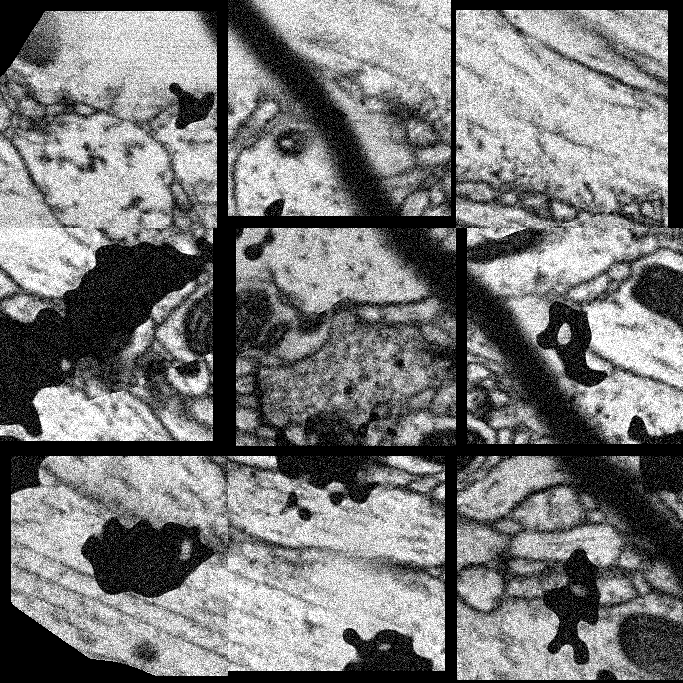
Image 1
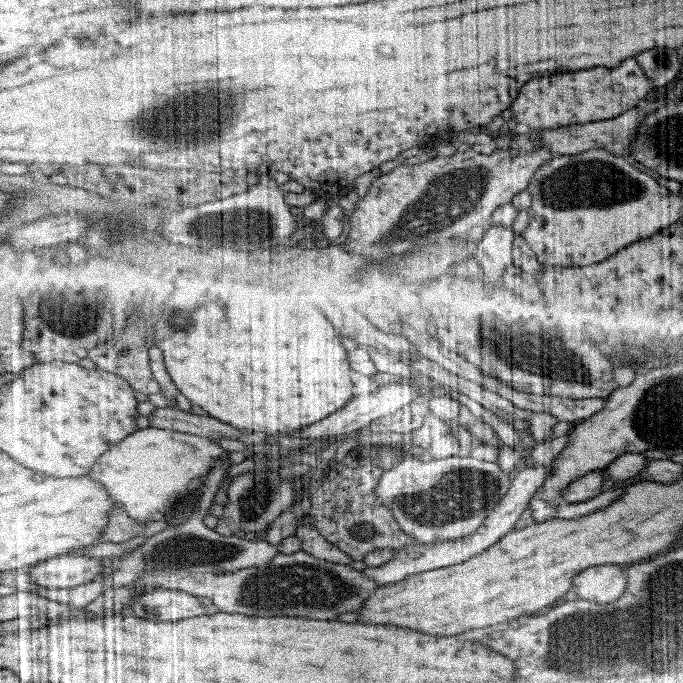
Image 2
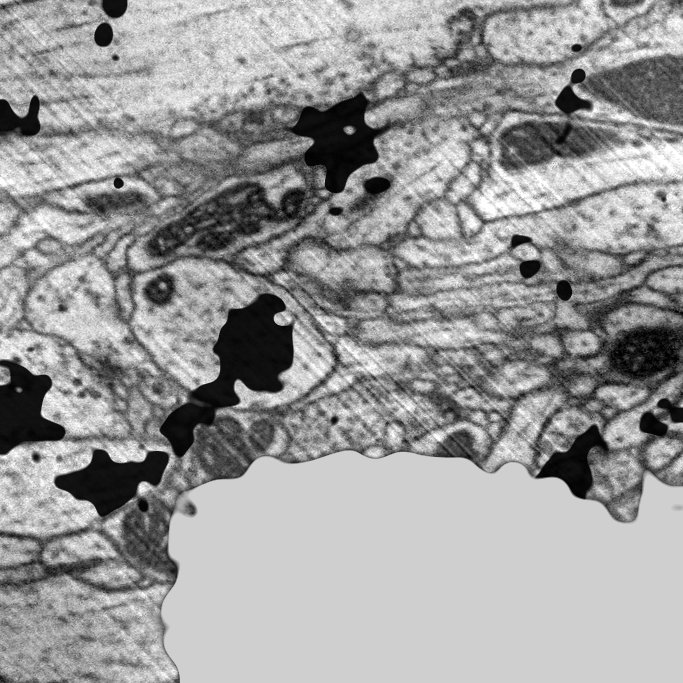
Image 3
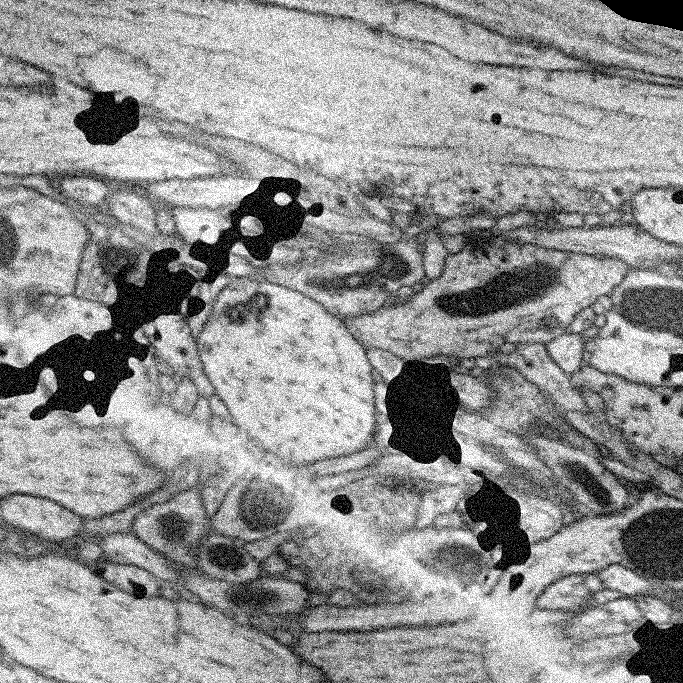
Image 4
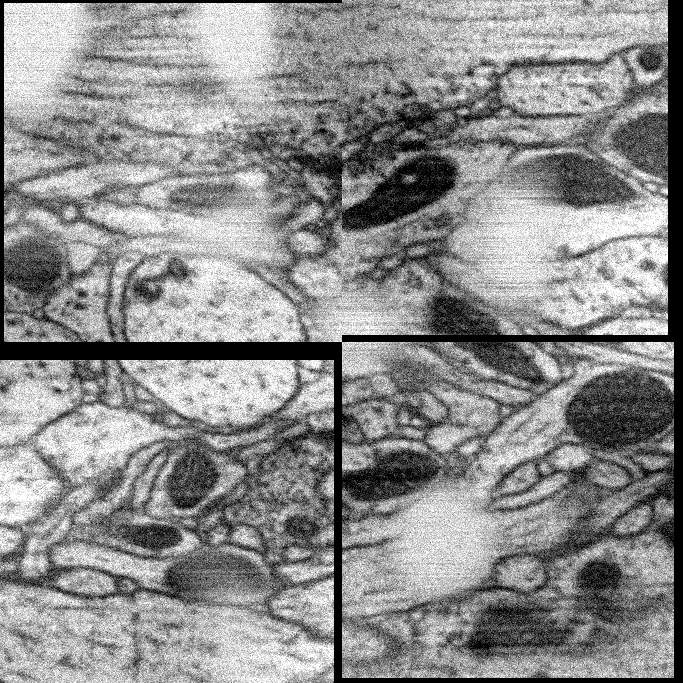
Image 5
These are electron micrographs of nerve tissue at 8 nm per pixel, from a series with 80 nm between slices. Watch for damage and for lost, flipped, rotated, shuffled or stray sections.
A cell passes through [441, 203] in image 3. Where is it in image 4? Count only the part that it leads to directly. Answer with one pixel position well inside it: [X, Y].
[534, 363]

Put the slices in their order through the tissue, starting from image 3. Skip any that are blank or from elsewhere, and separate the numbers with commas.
3, 1, 4, 5, 2

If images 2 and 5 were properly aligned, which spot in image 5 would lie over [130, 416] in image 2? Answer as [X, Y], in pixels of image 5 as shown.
[71, 390]

